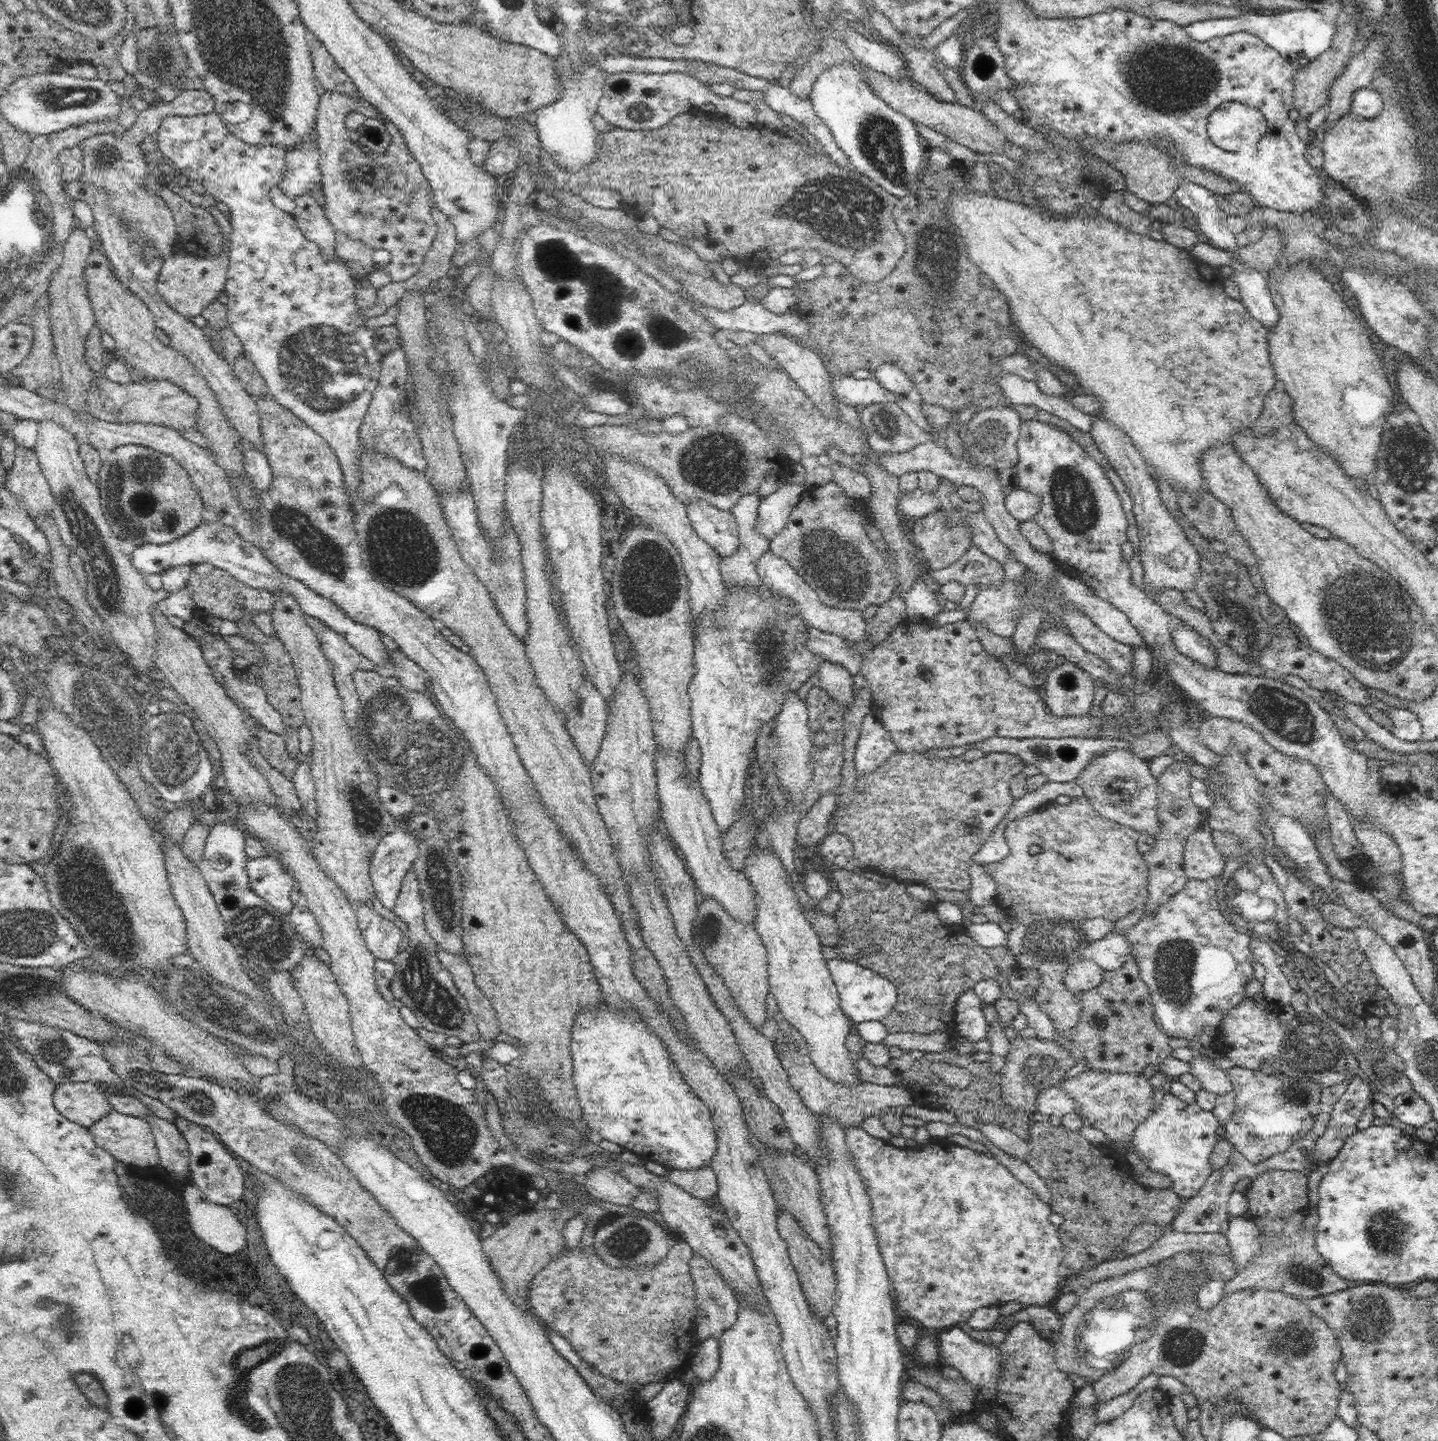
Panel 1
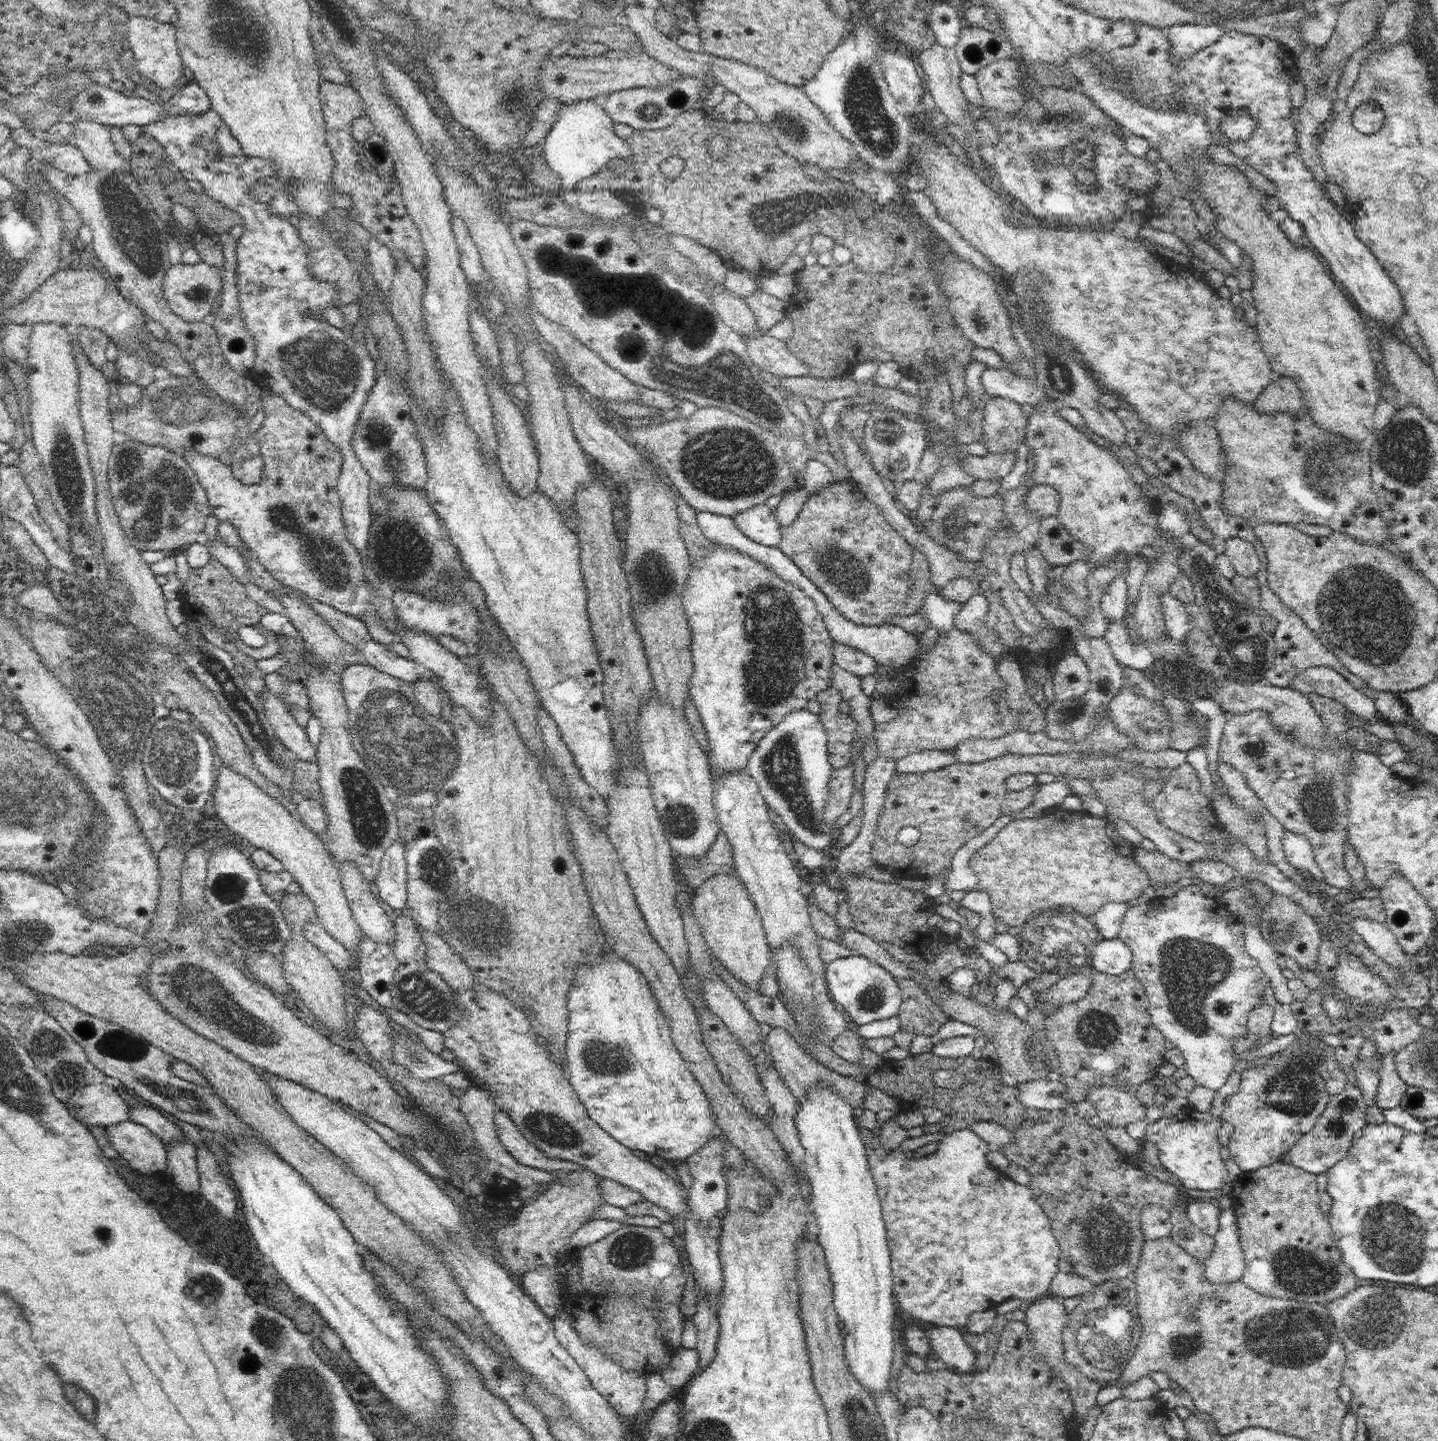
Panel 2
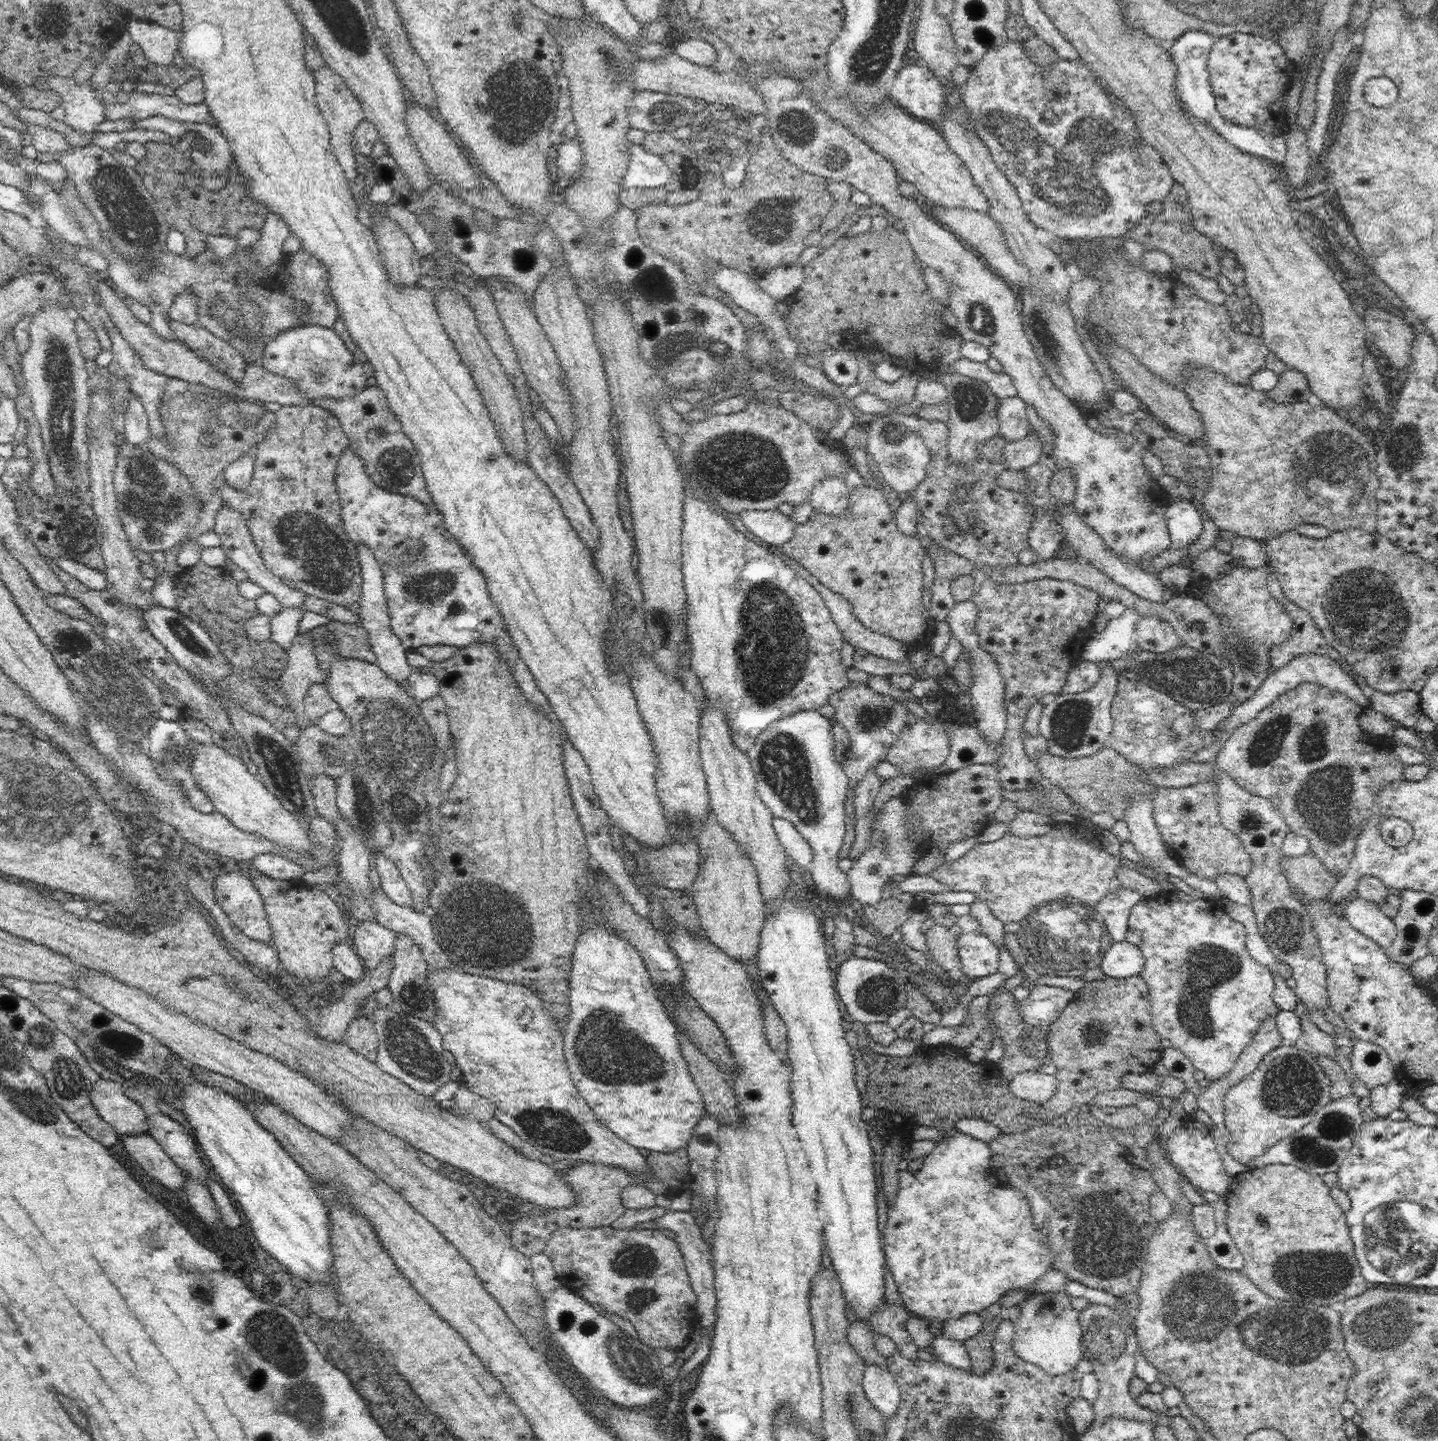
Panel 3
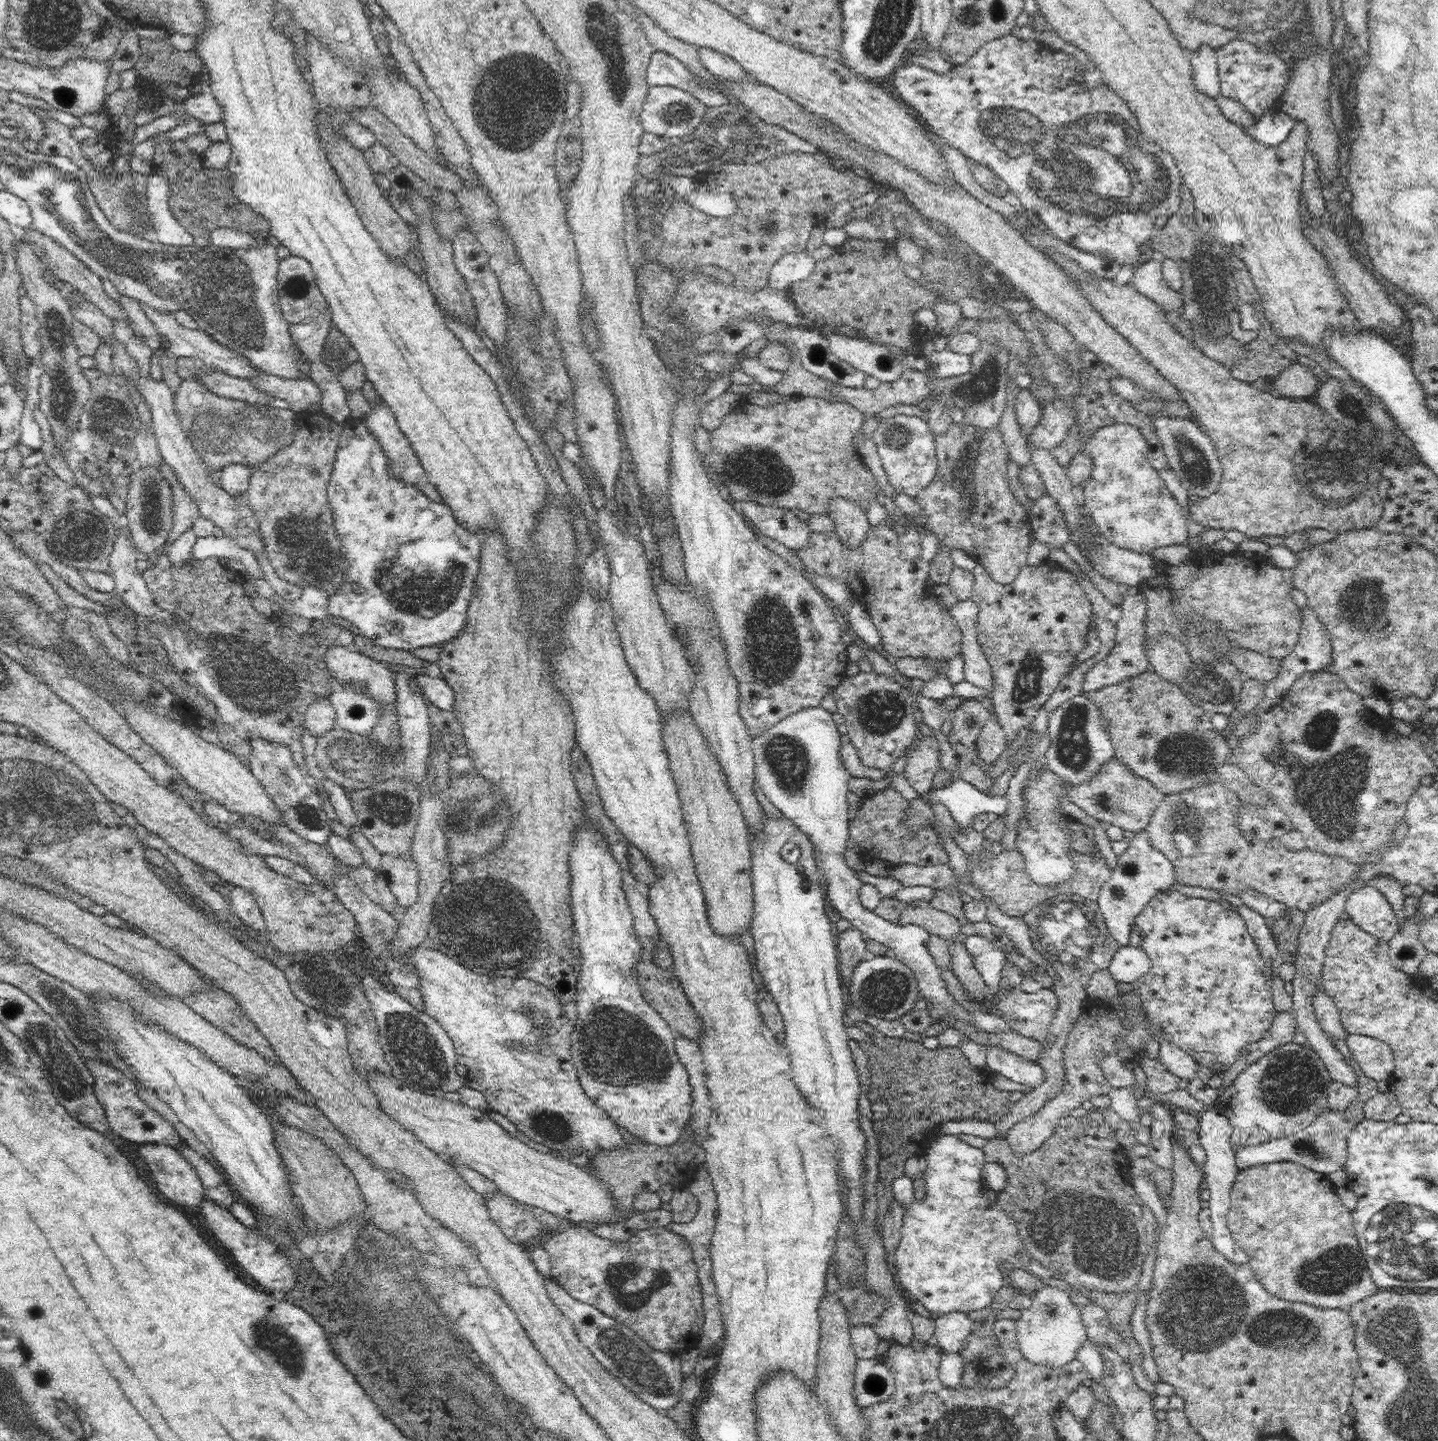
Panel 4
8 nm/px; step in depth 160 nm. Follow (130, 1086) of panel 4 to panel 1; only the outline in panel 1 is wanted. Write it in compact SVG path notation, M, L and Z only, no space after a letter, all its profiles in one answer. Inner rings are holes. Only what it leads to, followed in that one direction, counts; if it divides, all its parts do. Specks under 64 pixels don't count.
M94 1081L55 1085L53 1103L62 1116L86 1128L112 1109L104 1085Z

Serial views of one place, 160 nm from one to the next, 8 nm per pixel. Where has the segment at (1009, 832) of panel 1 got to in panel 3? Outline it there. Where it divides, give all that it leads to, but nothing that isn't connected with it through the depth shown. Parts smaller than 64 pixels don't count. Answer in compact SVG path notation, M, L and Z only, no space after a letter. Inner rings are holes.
M1065 817L1054 821L1056 823L1049 832L1040 836L1024 838L1006 833L998 840L977 843L954 864L942 865L930 875L938 882L946 884L950 891L974 893L979 900L986 902L990 912L1003 923L1019 922L1043 903L1050 901L1070 898L1088 906L1095 906L1106 892L1114 891L1120 885L1116 879L1116 870L1125 862L1104 848L1094 833L1095 826L1086 820Z

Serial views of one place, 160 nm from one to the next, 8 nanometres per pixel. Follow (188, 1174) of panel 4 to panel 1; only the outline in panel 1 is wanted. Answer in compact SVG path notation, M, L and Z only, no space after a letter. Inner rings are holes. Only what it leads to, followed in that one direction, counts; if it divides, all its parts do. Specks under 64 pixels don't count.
M110 1109L108 1114L99 1118L92 1126L89 1126L96 1144L107 1150L115 1159L130 1166L157 1166L159 1154L155 1145L154 1130L145 1118L120 1114Z

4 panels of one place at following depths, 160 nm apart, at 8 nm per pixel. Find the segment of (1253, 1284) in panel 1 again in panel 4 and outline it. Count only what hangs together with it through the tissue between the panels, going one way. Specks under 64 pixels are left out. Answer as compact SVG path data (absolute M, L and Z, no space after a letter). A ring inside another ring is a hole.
M1286 1161L1240 1169L1231 1190L1227 1224L1232 1238L1247 1254L1246 1264L1263 1287L1282 1300L1348 1311L1354 1303L1378 1292L1359 1247L1351 1210L1342 1204L1326 1174Z

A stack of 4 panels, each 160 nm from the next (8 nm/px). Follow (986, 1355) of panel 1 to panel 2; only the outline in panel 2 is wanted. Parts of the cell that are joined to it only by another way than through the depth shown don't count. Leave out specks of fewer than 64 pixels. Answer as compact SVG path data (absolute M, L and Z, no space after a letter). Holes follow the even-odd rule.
M934 1326L930 1333L932 1352L946 1364L950 1371L972 1372L974 1366L974 1349L967 1345L963 1333L954 1327Z

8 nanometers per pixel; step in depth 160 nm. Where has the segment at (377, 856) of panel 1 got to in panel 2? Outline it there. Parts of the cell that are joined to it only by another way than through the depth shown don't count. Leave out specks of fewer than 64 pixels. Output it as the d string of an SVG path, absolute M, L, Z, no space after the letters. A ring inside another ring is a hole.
M400 838L385 850L375 883L380 898L394 911L399 913L407 906L407 868L404 845Z

